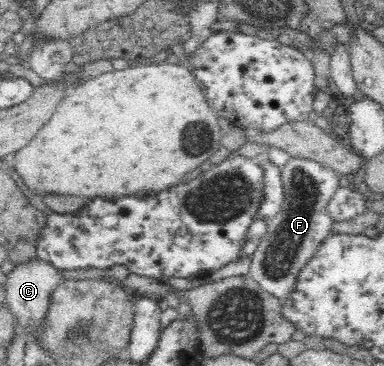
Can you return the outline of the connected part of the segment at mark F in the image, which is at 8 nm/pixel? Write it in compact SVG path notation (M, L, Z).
M290 156L279 172L284 186L284 205L280 213L267 219L267 233L251 255L249 275L263 289L282 299L292 289L300 269L331 235L335 221L327 207L341 186L334 170L308 158Z

